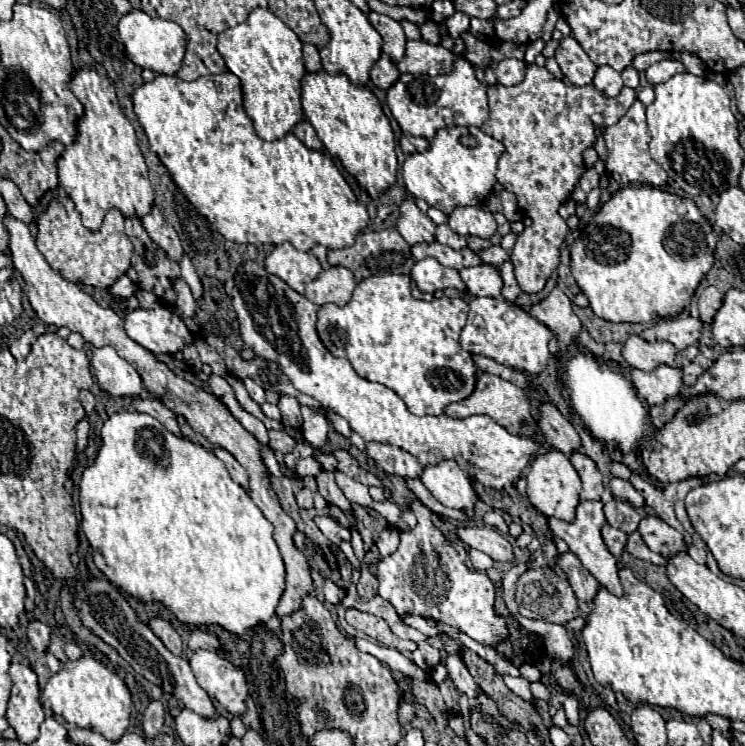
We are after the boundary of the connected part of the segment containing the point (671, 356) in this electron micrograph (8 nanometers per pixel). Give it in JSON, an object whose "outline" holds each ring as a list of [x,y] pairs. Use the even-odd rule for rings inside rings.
{"outline":[[[630,334],[622,346],[624,360],[638,370],[654,370],[660,364],[668,366],[682,366],[680,350],[664,340],[648,342],[638,334]]]}

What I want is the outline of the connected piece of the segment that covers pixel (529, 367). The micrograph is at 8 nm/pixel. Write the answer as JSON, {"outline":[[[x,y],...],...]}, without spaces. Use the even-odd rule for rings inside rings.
{"outline":[[[472,298],[470,314],[460,334],[460,344],[470,354],[484,354],[496,360],[498,364],[520,368],[538,376],[548,366],[550,360],[548,342],[552,338],[556,338],[556,334],[540,320],[524,312],[520,306],[508,304],[502,298]]]}

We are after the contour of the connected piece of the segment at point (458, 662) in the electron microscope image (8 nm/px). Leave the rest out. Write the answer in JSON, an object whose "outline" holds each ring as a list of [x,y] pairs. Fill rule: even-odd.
{"outline":[[[448,654],[444,664],[446,664],[446,668],[448,668],[448,674],[450,674],[450,678],[454,680],[456,688],[458,688],[460,692],[464,692],[466,696],[478,696],[480,688],[476,686],[474,678],[470,676],[470,672],[468,672],[466,664],[462,662],[462,658],[460,658],[458,654]]]}

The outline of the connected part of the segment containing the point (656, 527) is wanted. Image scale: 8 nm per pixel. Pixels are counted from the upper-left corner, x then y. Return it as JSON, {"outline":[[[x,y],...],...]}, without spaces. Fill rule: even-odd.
{"outline":[[[644,516],[640,520],[638,532],[642,536],[642,540],[646,542],[646,546],[652,552],[660,552],[662,556],[672,556],[680,550],[686,550],[684,538],[680,532],[676,532],[672,526],[668,526],[662,518],[658,516]]]}

